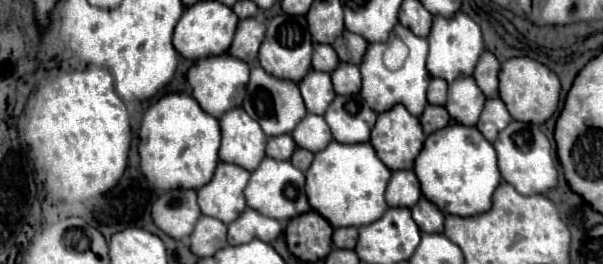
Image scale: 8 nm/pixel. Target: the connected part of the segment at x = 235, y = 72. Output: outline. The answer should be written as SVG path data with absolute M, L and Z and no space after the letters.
M222 54L194 62L186 74L186 80L192 86L192 96L202 106L202 110L214 114L214 118L220 118L224 112L242 104L242 98L246 94L248 74L250 74L250 66L246 62L232 58L230 54Z

